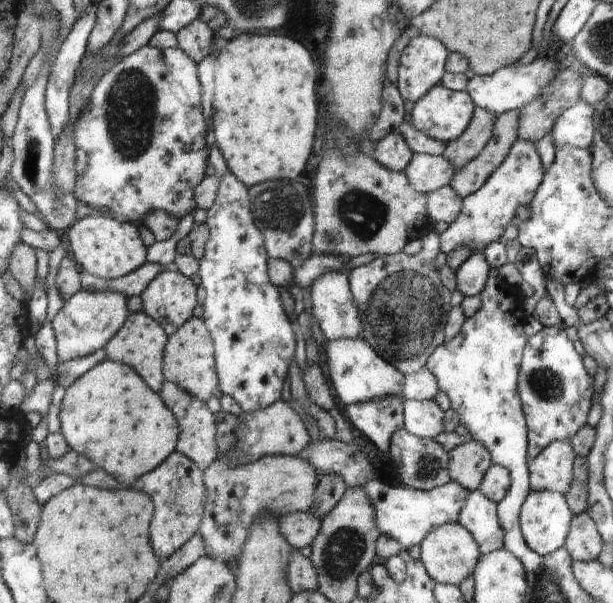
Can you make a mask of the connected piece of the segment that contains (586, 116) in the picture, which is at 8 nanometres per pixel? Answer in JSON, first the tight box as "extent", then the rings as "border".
{"extent":[550,100,594,149],"border":[[[583,100],[566,110],[550,132],[553,144],[589,149],[594,142],[594,107]]]}

